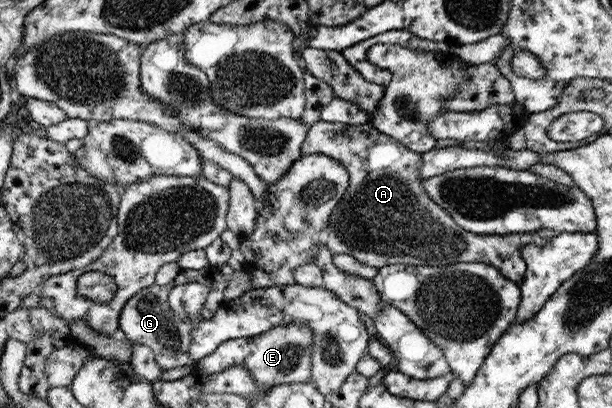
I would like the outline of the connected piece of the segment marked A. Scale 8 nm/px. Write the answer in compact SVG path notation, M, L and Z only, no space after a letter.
M317 121L308 130L307 140L303 144L303 155L323 154L343 163L350 175L350 185L341 202L336 206L328 228L324 233L324 242L333 254L350 254L358 262L377 268L390 264L419 266L445 266L455 262L481 262L497 267L513 282L520 282L527 273L528 264L525 263L520 248L523 245L534 244L545 246L546 238L537 233L511 234L473 234L457 223L452 215L439 206L424 189L424 179L420 175L420 162L423 154L411 152L397 139L391 138L384 132L377 130L371 122L360 125L349 123L332 123Z

